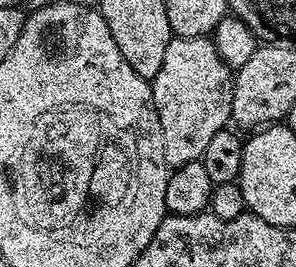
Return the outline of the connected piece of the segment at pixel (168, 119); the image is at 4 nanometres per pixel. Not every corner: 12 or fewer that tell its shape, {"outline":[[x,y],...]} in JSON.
{"outline":[[174,37],[150,81],[175,169],[232,117],[233,68]]}

